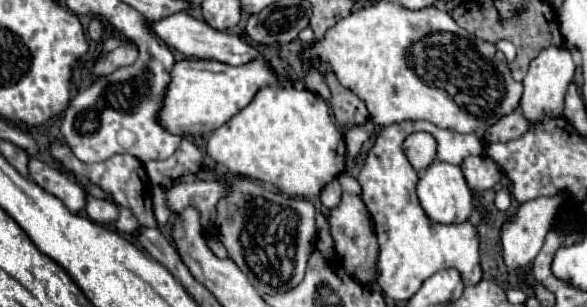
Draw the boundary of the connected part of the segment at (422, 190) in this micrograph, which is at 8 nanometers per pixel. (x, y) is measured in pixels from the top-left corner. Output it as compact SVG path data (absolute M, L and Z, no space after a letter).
M434 160L426 170L420 172L420 180L416 186L420 206L428 214L432 222L444 222L444 224L454 224L454 222L464 222L470 218L472 210L472 190L466 186L464 174L460 166L446 164Z

